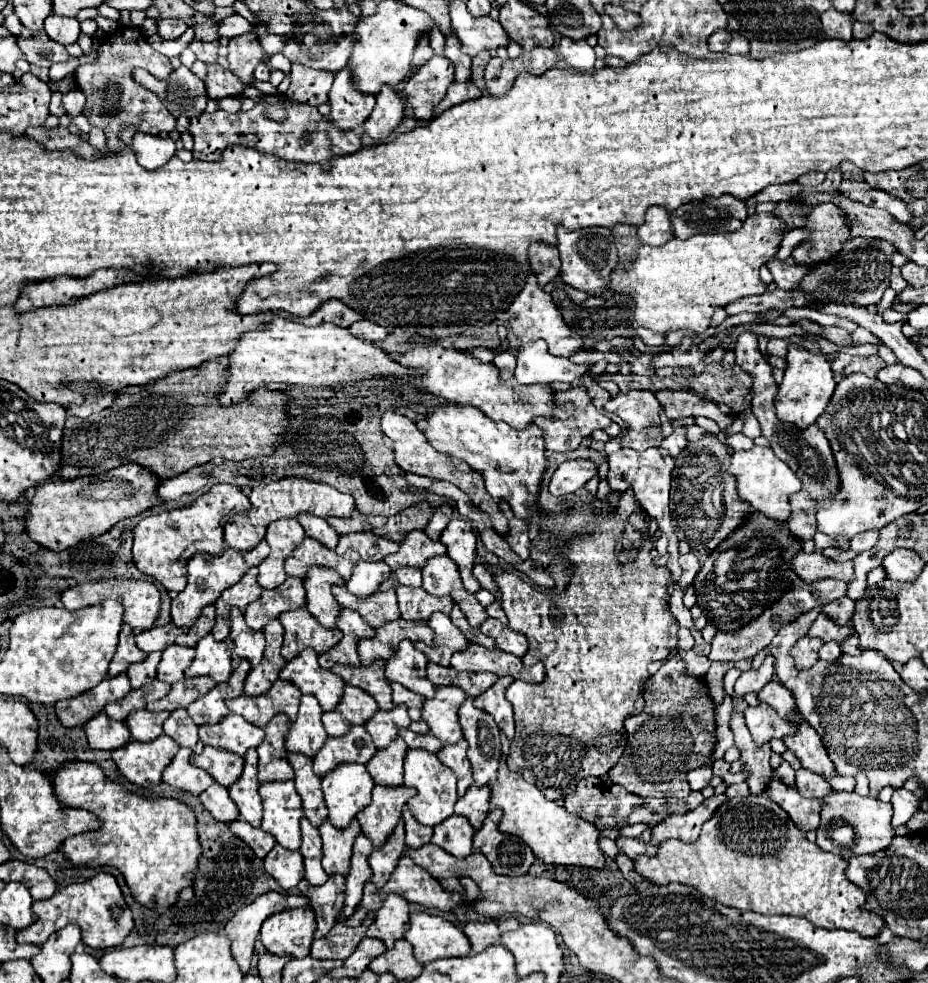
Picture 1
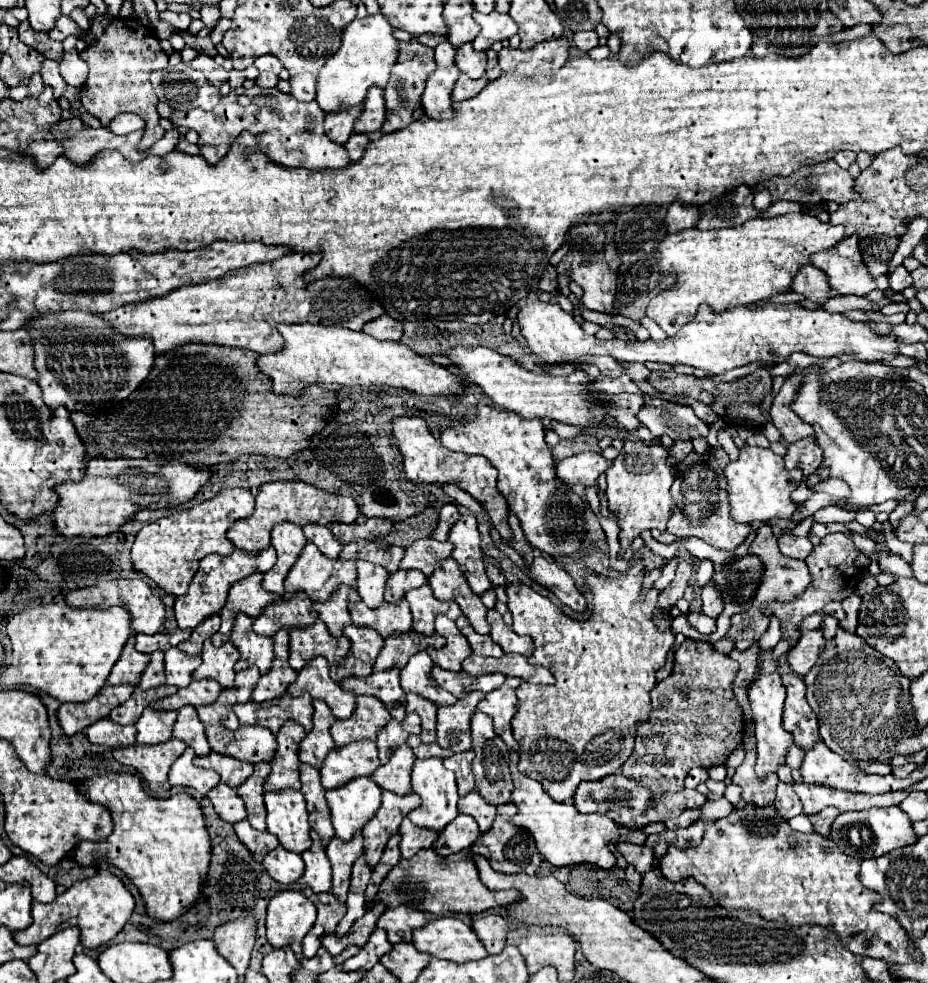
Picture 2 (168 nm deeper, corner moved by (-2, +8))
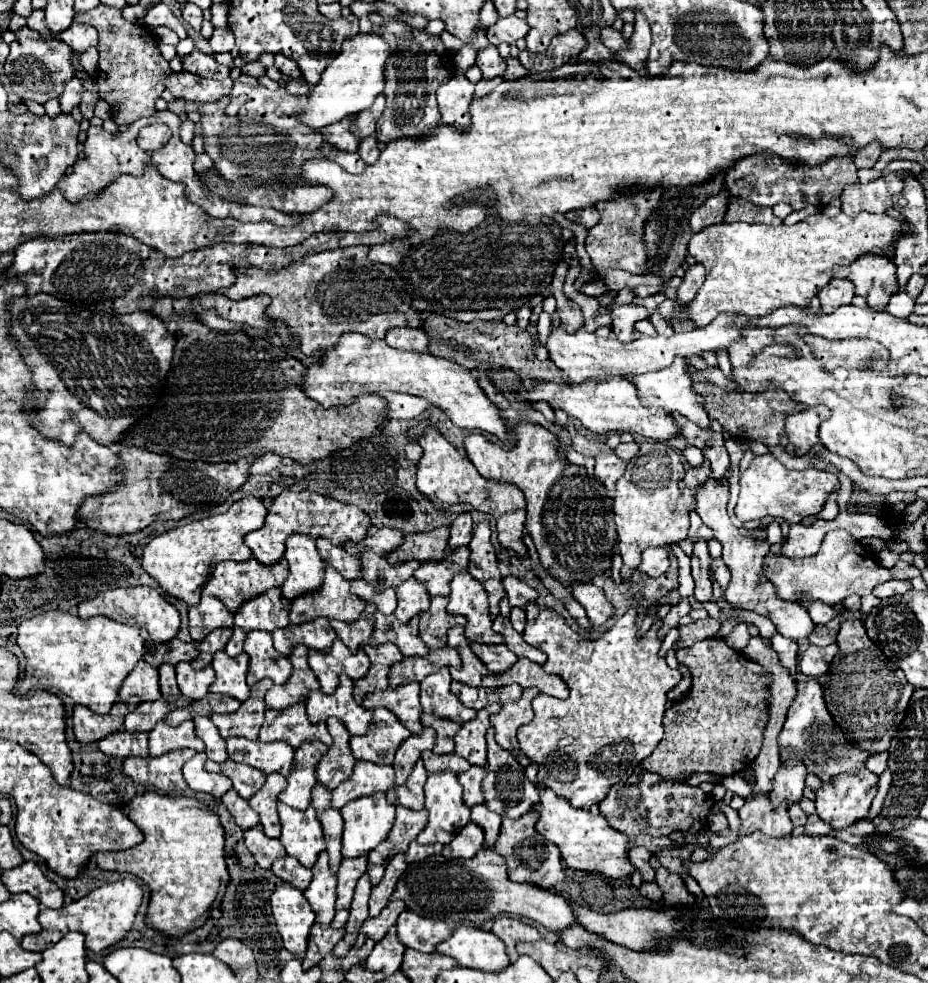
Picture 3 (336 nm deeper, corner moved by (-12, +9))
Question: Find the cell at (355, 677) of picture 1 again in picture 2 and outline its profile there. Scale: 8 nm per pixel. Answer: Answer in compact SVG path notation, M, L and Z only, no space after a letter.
M387 669L381 673L373 673L369 677L349 677L343 679L341 683L343 691L351 691L355 695L371 695L377 697L387 711L391 713L393 719L403 721L405 719L405 703L407 699L403 699L403 689L399 685L399 671L397 669Z

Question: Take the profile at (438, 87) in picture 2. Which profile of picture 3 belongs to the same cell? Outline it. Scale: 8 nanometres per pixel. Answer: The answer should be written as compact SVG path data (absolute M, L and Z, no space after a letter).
M455 74L437 88L437 102L443 124L449 124L457 130L469 128L469 104L473 100L473 90L475 84L469 82L465 74Z

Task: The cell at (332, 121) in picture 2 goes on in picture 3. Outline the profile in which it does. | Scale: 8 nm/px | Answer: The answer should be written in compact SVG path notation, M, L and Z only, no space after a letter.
M339 132L335 138L327 138L327 142L345 152L357 152L359 146L359 140L351 132Z

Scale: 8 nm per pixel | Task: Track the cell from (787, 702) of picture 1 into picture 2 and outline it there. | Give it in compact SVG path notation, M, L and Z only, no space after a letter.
M795 673L781 675L783 685L787 687L787 699L783 707L783 729L787 729L801 751L807 751L807 747L813 747L819 737L819 725L817 715L809 707L805 699L805 683Z

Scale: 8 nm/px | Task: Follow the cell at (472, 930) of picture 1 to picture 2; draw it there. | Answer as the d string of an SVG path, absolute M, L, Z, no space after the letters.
M487 915L473 921L473 931L483 941L489 955L497 955L505 947L505 937L509 933L511 925L501 915Z

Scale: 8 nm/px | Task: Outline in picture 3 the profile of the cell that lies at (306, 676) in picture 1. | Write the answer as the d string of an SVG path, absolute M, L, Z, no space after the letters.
M347 674L339 676L339 686L335 694L311 690L305 702L309 722L321 722L327 720L329 716L335 716L347 726L351 734L365 734L373 712L361 708L351 692L353 692L353 680Z

